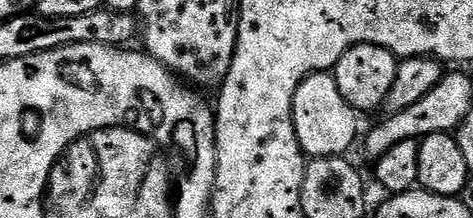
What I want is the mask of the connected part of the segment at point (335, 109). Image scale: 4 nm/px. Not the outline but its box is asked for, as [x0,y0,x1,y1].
[293,71,360,159]

